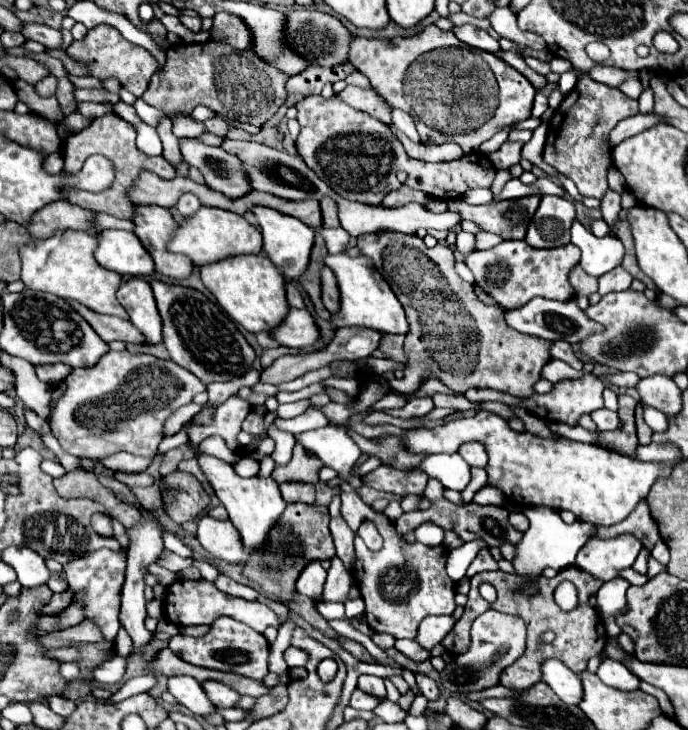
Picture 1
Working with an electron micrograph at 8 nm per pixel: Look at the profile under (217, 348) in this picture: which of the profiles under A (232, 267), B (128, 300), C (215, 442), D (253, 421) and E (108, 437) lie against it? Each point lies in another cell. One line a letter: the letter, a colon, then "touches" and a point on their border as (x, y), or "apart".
A: touches (226, 313)
B: touches (158, 311)
C: apart
D: apart
E: touches (188, 371)

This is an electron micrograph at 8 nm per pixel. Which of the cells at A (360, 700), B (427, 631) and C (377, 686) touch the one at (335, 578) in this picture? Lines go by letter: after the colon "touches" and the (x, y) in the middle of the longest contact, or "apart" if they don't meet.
A: apart
B: apart
C: apart

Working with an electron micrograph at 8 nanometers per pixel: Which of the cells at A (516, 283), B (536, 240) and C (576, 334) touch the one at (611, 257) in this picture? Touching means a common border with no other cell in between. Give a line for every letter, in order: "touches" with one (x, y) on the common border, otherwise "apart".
A: touches (579, 250)
B: touches (569, 230)
C: apart

